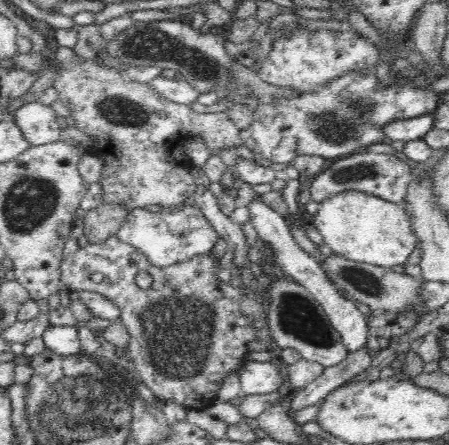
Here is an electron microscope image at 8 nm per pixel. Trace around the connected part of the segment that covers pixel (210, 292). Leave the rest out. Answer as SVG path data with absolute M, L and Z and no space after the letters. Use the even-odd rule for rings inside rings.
M118 236L88 244L75 253L66 256L60 263L60 281L67 289L80 293L96 293L111 299L120 309L120 321L130 334L126 345L126 357L135 365L141 382L149 387L160 401L173 401L181 409L204 410L218 399L218 390L228 373L238 374L244 363L248 363L250 349L248 343L256 340L256 328L251 319L241 313L242 287L233 282L224 282L218 278L219 259L208 252L195 255L186 261L156 267L144 253L136 250L134 244L120 241ZM139 272L148 272L152 276L149 288L140 288L137 284Z

